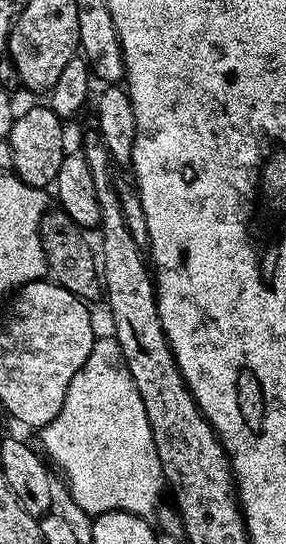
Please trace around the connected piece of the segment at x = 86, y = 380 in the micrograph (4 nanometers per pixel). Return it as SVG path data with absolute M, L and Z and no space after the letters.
M94 338L91 357L87 357L79 373L75 373L65 394L63 409L40 435L43 451L45 446L44 454L57 462L58 469L69 482L69 495L74 505L86 511L89 517L102 515L105 511L126 511L132 515L149 517L158 510L162 502L163 468L155 449L151 425L147 421L147 409L143 409L143 397L139 397L139 389L125 368L121 346L116 338Z

